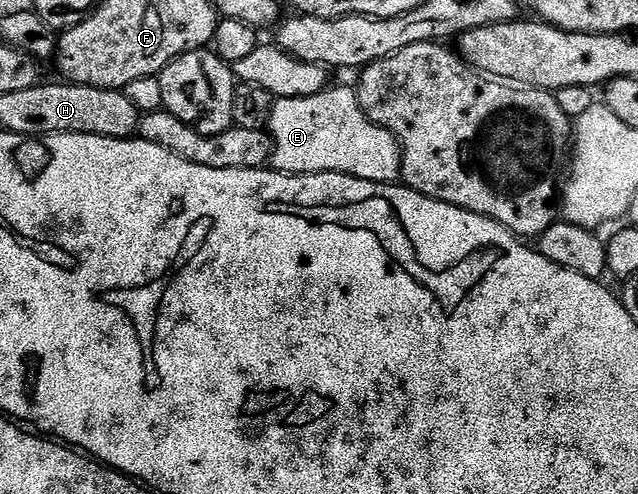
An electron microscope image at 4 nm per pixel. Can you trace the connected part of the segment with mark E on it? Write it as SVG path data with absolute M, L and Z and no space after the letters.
M330 85L325 90L320 91L318 95L311 97L299 97L298 99L277 99L273 104L271 121L267 128L273 142L273 158L271 160L272 170L284 171L286 175L314 175L317 171L338 171L344 175L353 175L357 179L366 179L372 183L392 183L396 184L401 177L401 146L397 144L397 138L387 129L375 125L363 113L363 109L357 100L356 90L352 86L336 87Z

